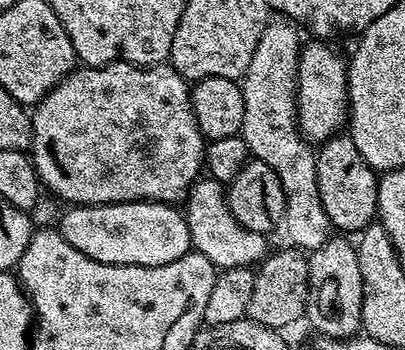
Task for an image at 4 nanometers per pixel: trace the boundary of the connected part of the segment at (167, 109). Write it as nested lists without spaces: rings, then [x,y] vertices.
[[[167,63],[141,66],[139,64],[103,64],[97,68],[91,66],[77,66],[68,75],[63,76],[40,100],[40,103],[31,109],[32,122],[32,146],[30,155],[32,165],[36,167],[36,173],[41,185],[48,188],[56,196],[68,200],[69,205],[77,204],[121,204],[122,202],[134,202],[135,200],[153,200],[159,204],[175,205],[187,197],[194,181],[201,179],[204,168],[204,149],[206,141],[200,133],[198,122],[194,118],[192,109],[192,94],[189,81],[179,76],[176,69]]]

